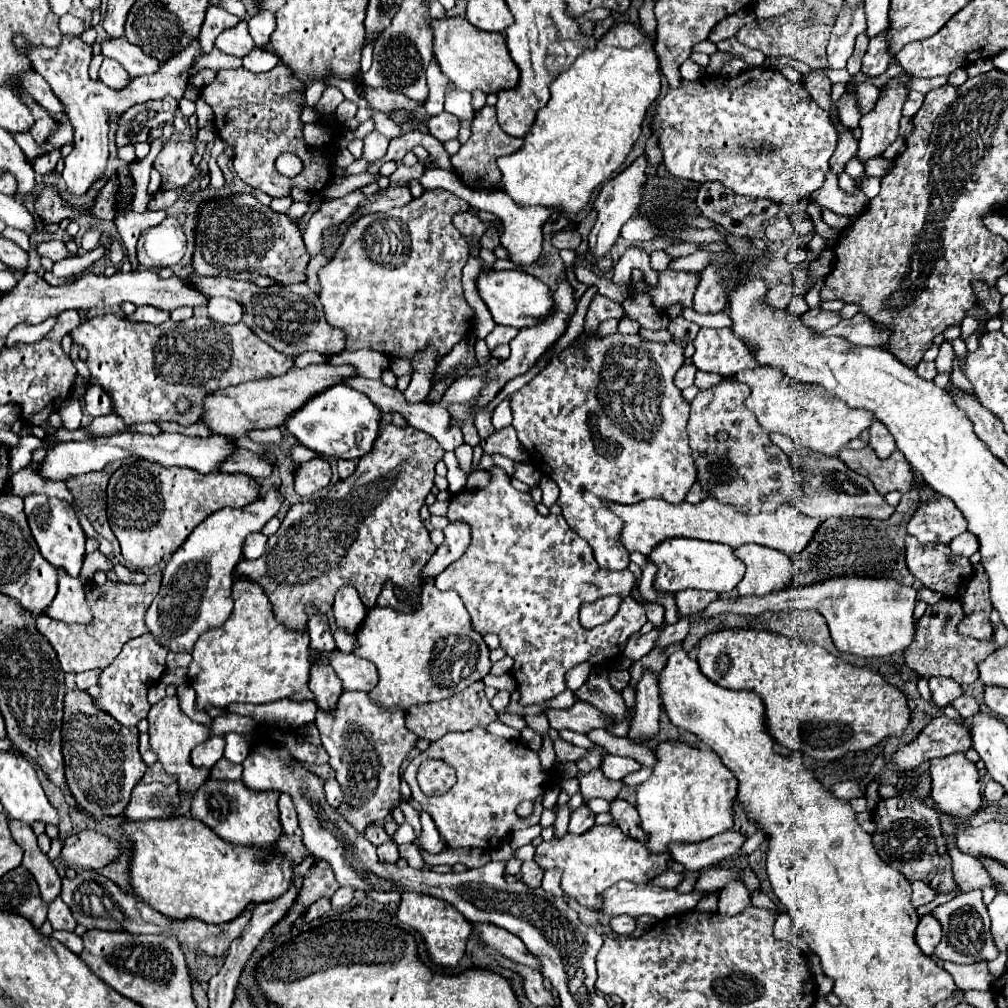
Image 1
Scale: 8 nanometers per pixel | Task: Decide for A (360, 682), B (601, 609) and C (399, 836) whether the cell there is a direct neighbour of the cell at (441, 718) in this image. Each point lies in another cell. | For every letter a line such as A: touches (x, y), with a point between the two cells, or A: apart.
A: apart
B: apart
C: apart

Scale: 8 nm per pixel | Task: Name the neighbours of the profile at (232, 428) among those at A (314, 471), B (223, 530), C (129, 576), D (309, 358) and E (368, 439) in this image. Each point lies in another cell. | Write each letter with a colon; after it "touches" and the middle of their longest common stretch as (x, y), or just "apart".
A: apart
B: apart
C: apart
D: touches (309, 365)
E: touches (309, 398)

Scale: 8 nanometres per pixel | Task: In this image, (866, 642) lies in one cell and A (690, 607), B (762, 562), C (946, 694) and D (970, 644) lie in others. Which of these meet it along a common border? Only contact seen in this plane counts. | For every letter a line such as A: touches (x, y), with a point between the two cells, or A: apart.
A: touches (706, 605)
B: touches (766, 593)
C: apart
D: touches (913, 638)

